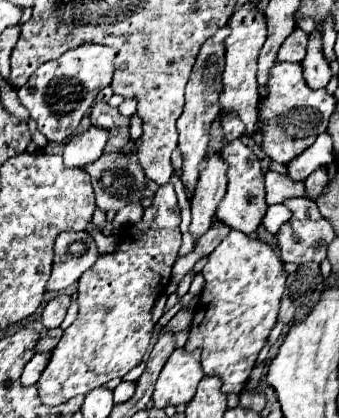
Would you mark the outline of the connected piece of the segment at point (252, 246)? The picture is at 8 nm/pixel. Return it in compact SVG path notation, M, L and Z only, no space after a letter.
M231 230L231 234L209 254L209 262L201 274L205 278L205 288L199 296L183 350L201 348L203 372L221 378L223 394L241 394L277 322L279 298L285 290L287 272L271 246L255 236Z

